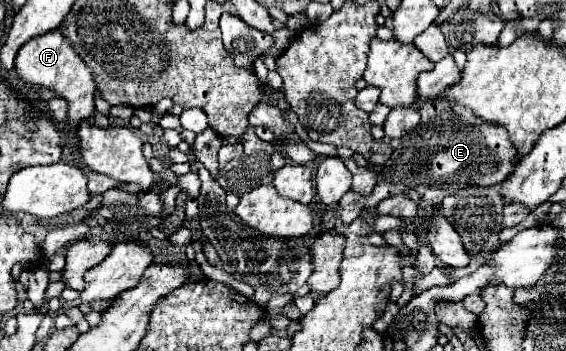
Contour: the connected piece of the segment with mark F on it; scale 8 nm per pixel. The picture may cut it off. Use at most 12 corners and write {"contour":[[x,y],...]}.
{"contour":[[60,30],[16,56],[16,74],[68,102],[64,134],[78,148],[96,84]]}

